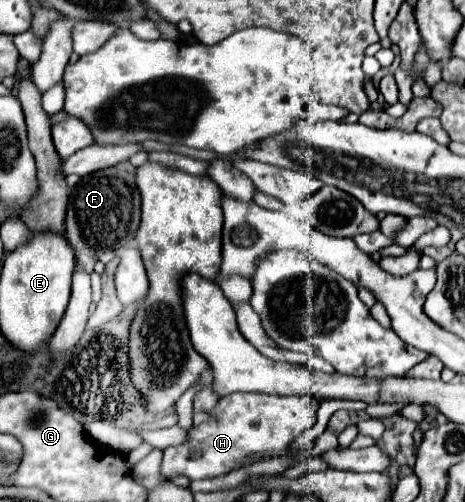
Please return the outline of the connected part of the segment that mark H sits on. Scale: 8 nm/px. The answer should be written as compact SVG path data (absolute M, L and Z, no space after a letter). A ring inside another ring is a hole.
M231 394L231 396L225 396L209 412L215 418L213 422L193 426L191 432L189 432L189 442L163 450L161 474L165 478L171 478L175 474L185 474L189 480L199 480L199 478L211 478L211 476L227 474L233 468L237 468L245 456L255 454L255 452L267 452L269 456L283 456L289 442L295 440L299 434L303 434L305 430L309 430L315 424L317 408L319 408L319 404L311 396L263 396L263 394ZM189 450L199 450L203 456L199 460L191 460Z

